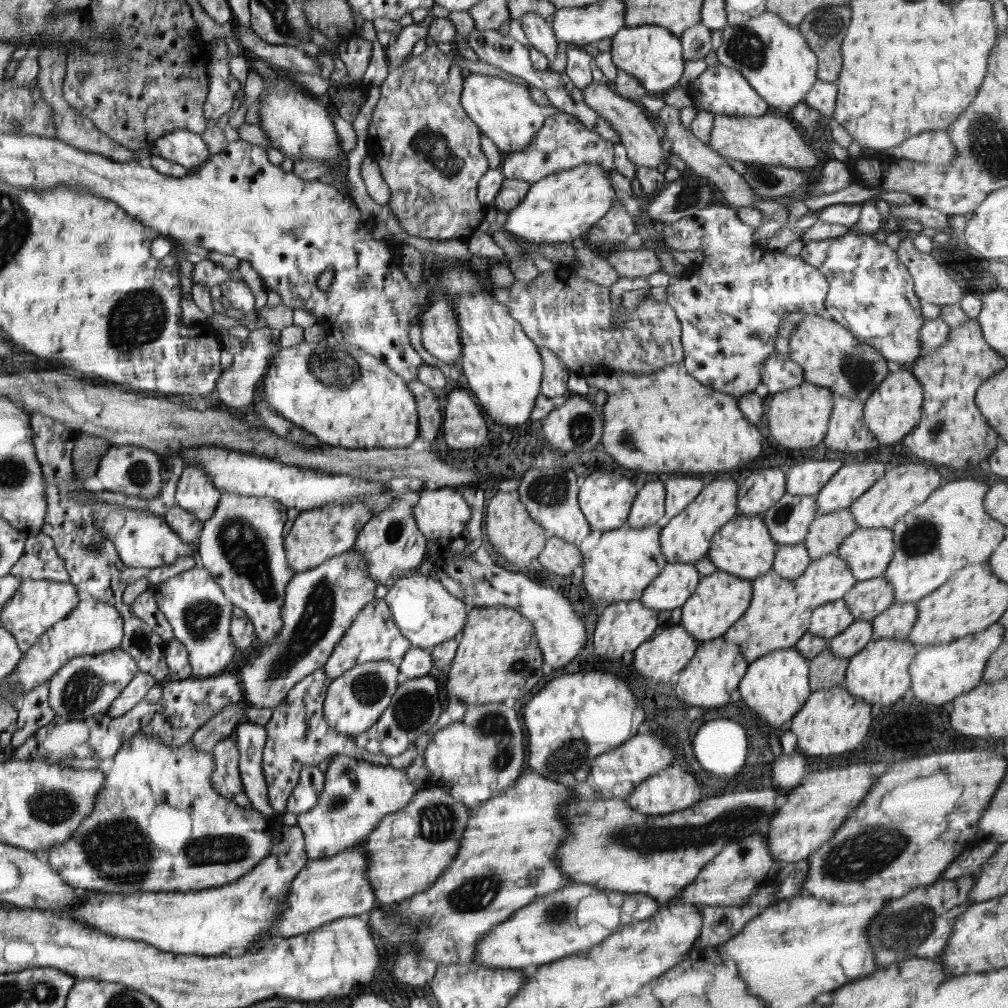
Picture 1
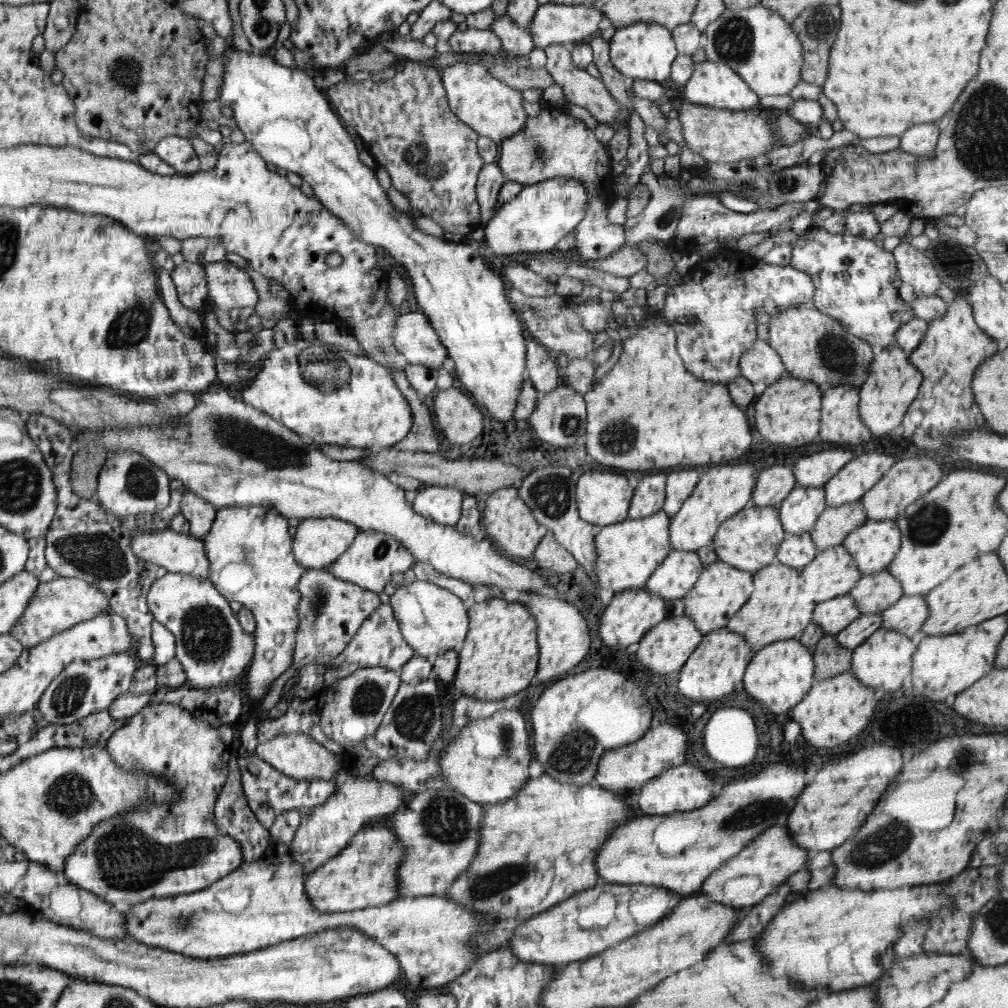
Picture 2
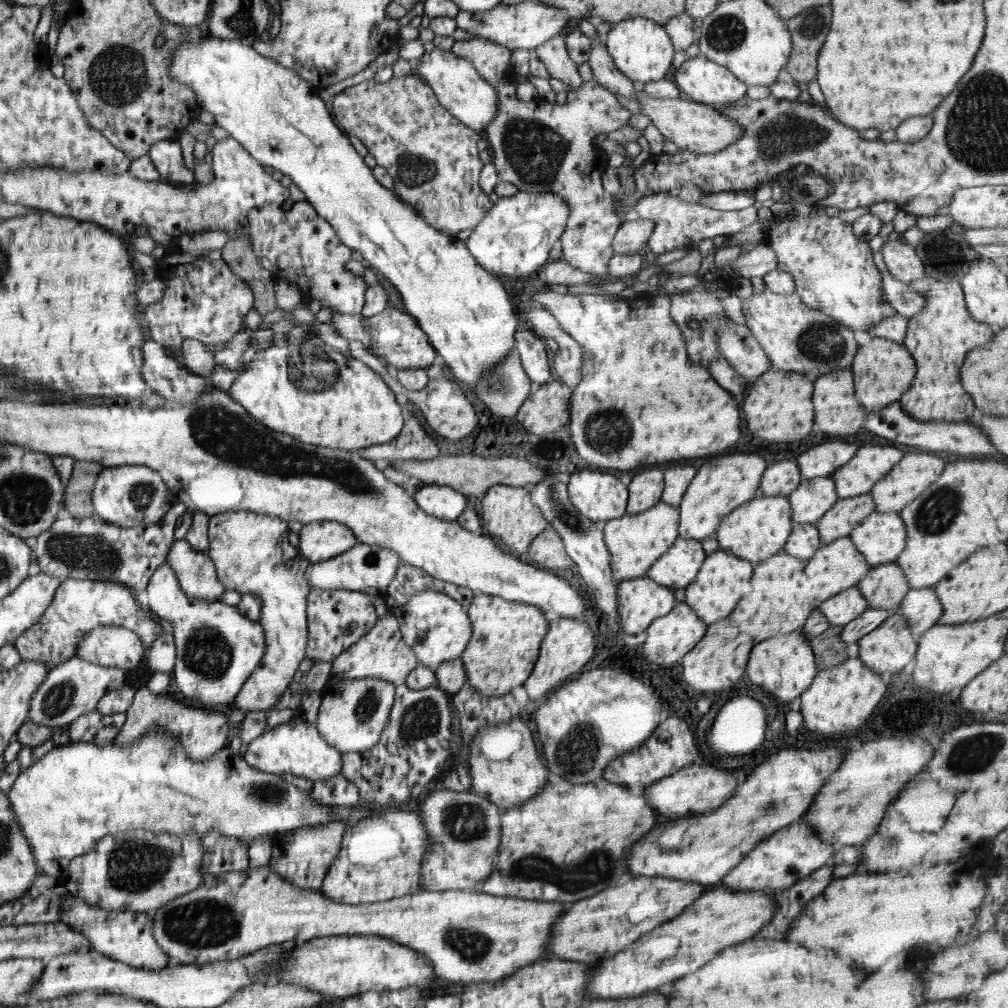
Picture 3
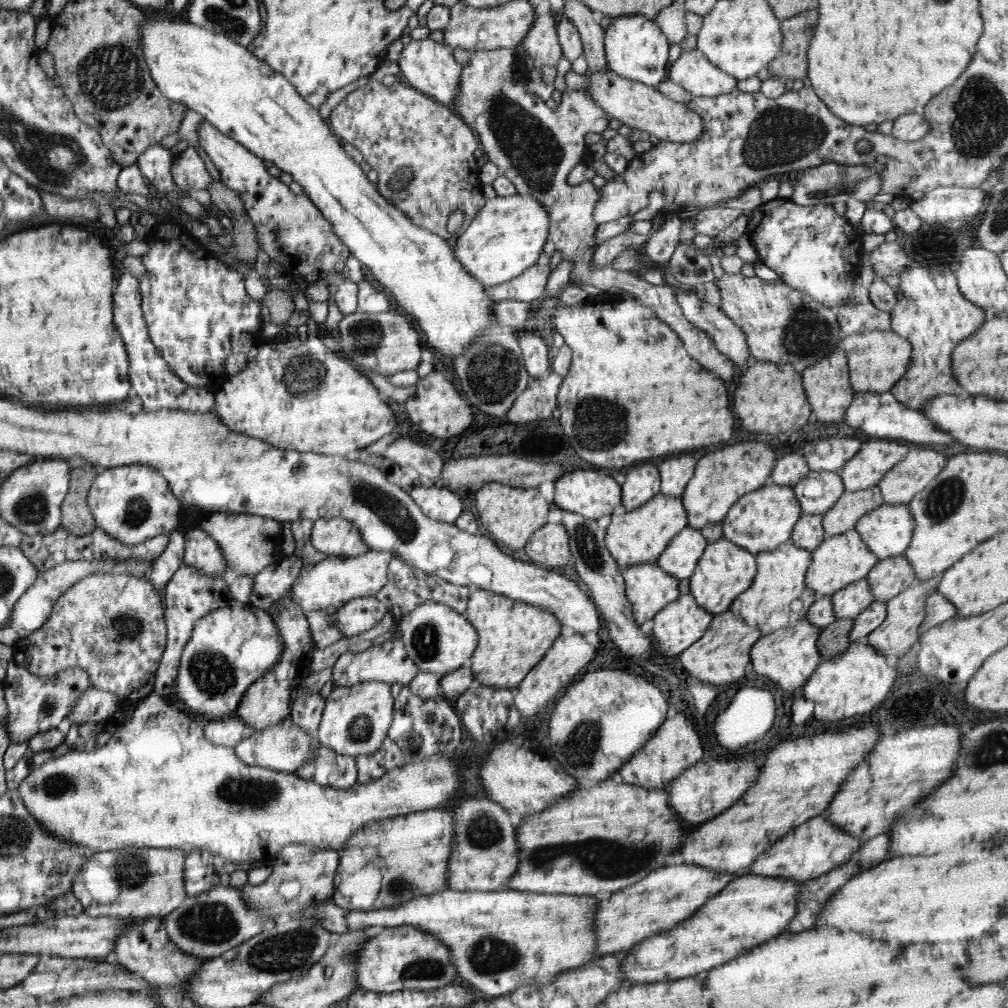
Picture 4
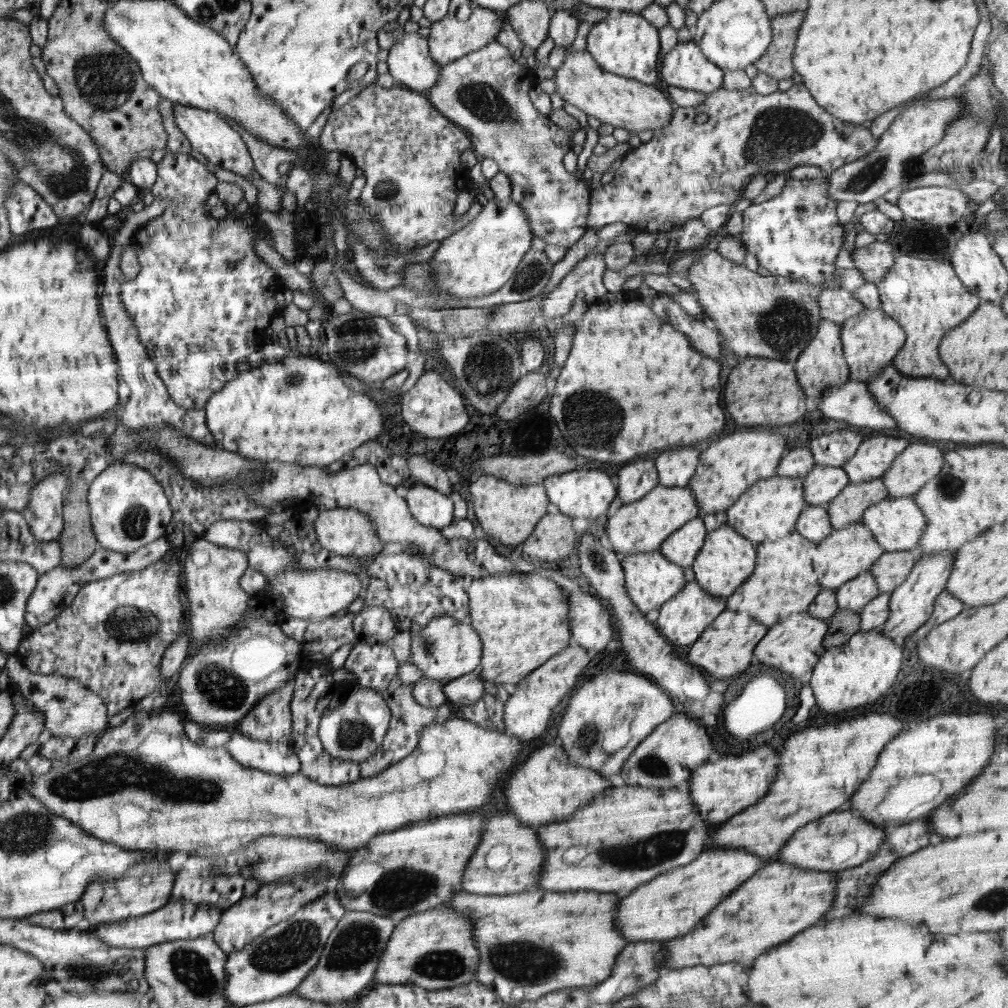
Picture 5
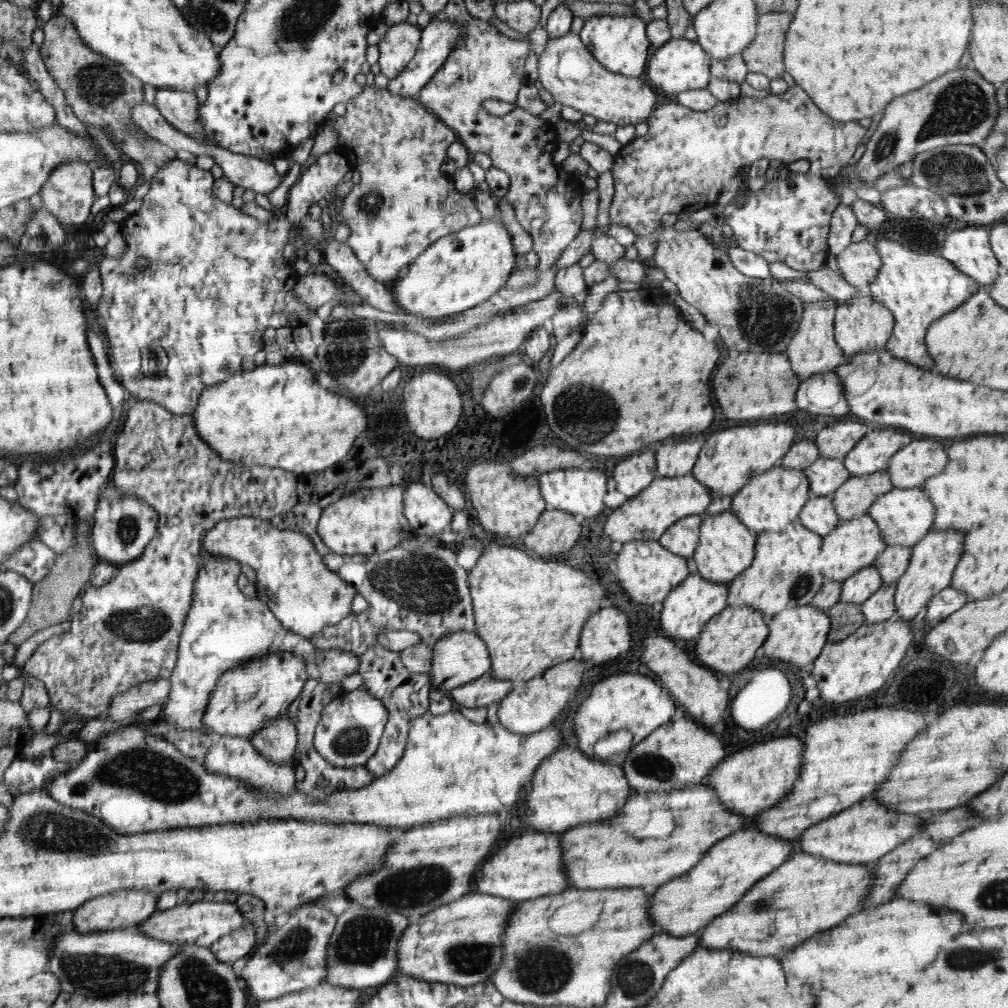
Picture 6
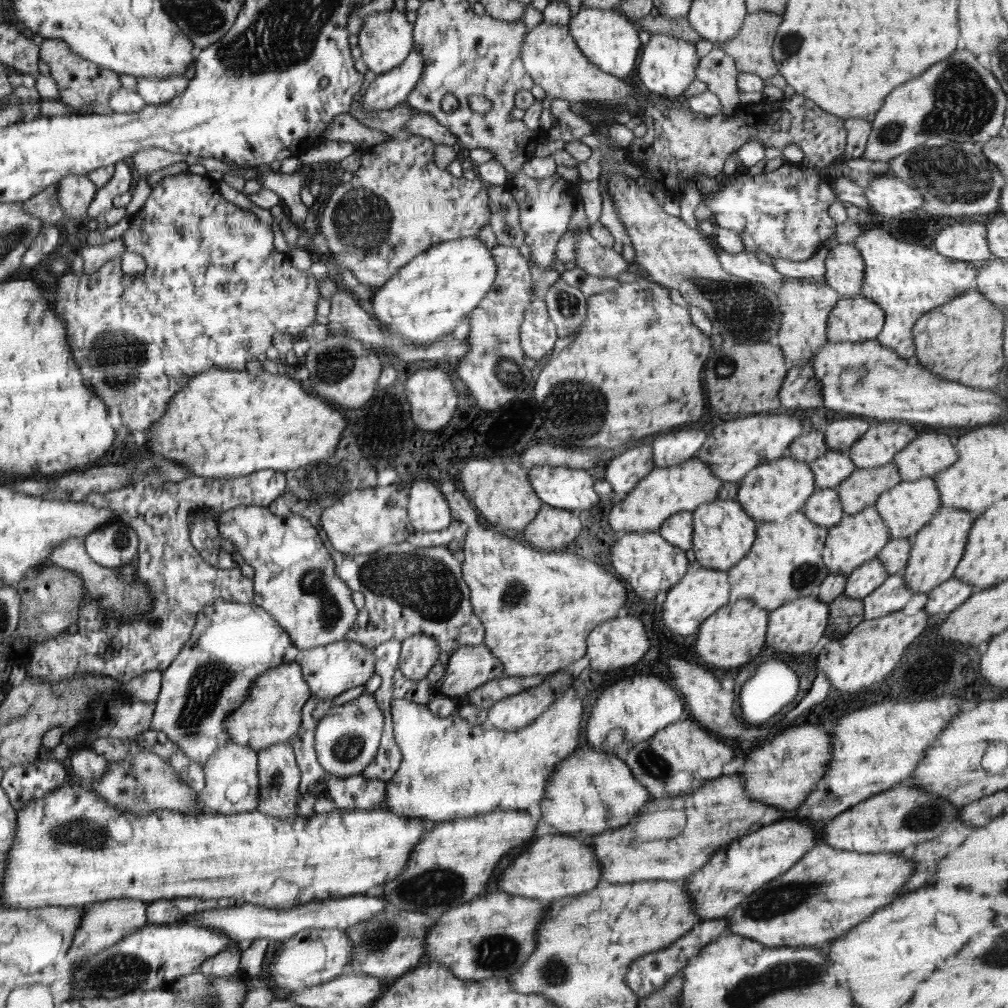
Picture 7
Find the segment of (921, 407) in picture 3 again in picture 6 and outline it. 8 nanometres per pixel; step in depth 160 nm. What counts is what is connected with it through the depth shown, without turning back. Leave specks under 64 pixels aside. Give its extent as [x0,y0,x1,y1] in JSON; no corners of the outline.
[868,239,980,370]

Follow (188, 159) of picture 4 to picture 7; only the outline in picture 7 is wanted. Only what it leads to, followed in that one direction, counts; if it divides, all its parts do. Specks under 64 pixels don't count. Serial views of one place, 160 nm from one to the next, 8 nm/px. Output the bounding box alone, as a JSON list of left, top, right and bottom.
[51,169,321,435]

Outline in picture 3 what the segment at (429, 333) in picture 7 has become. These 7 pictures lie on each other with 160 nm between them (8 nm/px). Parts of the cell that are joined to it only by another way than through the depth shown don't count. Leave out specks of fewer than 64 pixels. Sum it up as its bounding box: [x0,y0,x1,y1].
[465,191,569,277]

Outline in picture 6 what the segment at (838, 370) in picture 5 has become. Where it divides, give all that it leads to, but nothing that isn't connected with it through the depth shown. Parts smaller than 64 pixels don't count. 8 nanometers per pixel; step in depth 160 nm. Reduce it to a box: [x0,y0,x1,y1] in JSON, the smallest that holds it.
[786,299,845,378]

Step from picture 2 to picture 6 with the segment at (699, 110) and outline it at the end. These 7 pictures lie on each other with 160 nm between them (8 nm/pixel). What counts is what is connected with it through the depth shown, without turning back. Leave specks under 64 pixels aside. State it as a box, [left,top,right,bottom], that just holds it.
[538,31,656,126]

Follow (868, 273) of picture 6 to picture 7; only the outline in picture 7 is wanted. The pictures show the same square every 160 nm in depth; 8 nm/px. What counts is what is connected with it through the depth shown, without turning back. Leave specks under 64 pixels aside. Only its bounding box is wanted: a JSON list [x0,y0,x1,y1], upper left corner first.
[825,244,865,297]

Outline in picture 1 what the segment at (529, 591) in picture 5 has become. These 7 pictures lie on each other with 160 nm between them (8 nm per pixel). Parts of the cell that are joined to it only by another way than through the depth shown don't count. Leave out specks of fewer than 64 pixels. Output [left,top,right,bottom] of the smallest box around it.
[447,606,546,705]

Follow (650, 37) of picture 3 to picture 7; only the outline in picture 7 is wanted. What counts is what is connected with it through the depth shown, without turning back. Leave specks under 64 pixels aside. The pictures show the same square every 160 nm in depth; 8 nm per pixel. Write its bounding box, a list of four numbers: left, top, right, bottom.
[569,8,643,78]

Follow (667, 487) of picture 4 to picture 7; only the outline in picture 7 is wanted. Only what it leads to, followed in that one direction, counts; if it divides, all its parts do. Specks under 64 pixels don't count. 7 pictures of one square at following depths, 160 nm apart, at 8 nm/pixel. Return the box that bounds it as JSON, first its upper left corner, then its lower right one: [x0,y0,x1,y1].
[652,430,707,467]

